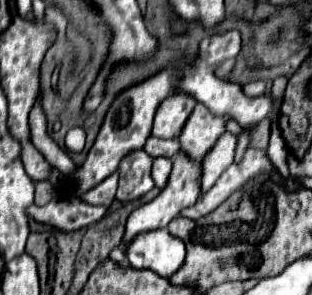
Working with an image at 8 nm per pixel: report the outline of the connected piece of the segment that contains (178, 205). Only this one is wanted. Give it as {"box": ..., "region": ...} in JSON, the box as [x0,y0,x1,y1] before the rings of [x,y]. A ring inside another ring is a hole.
{"box":[121,152,201,246],"region":[[[179,152],[173,158],[173,170],[169,176],[167,186],[161,190],[161,194],[151,200],[149,204],[143,204],[141,208],[137,208],[129,220],[127,220],[127,230],[125,230],[125,240],[121,246],[125,246],[133,236],[137,236],[139,232],[149,232],[149,230],[157,230],[161,226],[167,226],[183,208],[193,206],[197,202],[197,198],[201,196],[201,162],[191,160],[189,156],[183,156],[183,152]]]}

